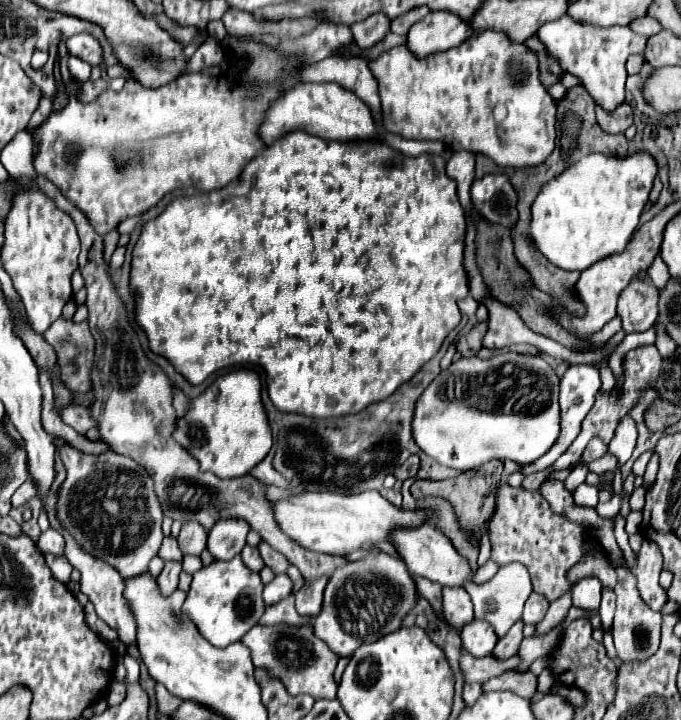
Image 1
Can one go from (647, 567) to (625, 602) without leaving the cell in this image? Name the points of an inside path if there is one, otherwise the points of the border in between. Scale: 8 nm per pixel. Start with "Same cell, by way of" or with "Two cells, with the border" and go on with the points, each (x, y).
Two cells, with the border (627, 567), (636, 577), (636, 586), (640, 593), (640, 598), (654, 612), (660, 612)

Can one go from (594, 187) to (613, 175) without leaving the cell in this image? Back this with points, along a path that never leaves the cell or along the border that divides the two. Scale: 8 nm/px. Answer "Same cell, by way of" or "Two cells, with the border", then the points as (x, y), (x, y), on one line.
Same cell, by way of (604, 185)

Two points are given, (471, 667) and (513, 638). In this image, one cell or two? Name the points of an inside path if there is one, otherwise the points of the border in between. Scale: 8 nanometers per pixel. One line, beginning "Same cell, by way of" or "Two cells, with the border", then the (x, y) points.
Two cells, with the border (491, 655), (495, 655), (495, 657), (497, 659), (500, 659), (501, 661), (507, 660), (508, 658), (511, 658), (512, 656), (516, 655)

